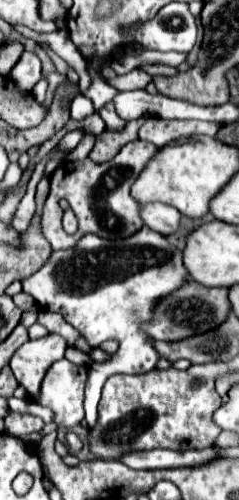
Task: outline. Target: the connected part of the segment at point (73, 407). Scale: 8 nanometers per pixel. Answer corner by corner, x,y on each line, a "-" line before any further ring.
60,359
48,369
38,401
56,413
54,423
60,427
74,427
84,419
84,383
84,365
74,365
68,359

